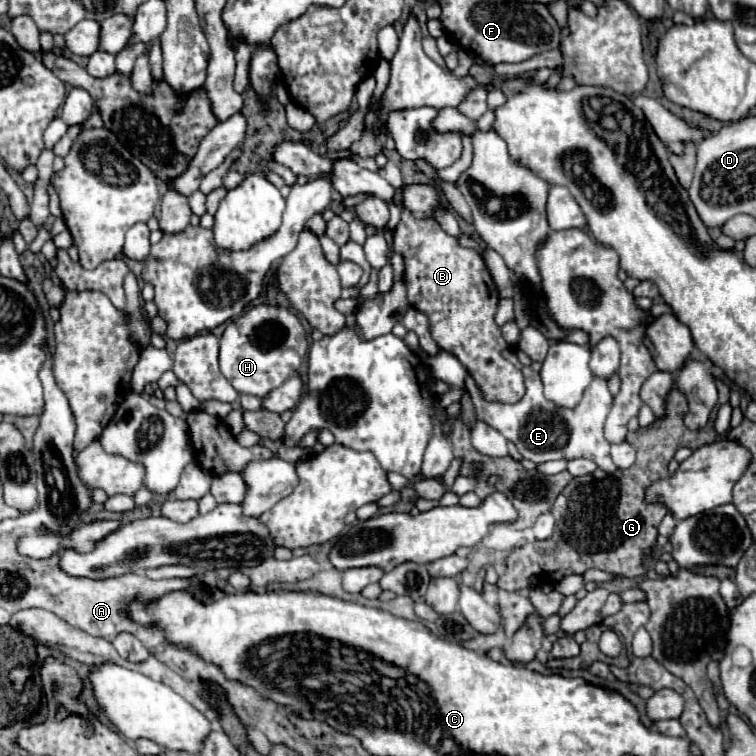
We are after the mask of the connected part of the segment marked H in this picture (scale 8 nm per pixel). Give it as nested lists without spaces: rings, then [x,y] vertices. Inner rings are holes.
[[[257,305],[225,327],[219,349],[219,369],[239,395],[247,393],[263,399],[299,369],[307,349],[307,333],[295,313],[285,307]]]

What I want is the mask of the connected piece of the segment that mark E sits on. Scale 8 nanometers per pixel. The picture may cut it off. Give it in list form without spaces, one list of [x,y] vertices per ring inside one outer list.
[[[513,349],[503,351],[503,355],[517,369],[521,369],[521,373],[525,377],[527,393],[523,395],[523,399],[519,399],[517,403],[511,403],[511,405],[509,403],[491,403],[491,401],[483,399],[483,395],[479,393],[479,387],[473,385],[471,377],[467,377],[467,391],[473,399],[479,421],[487,423],[489,427],[497,429],[503,437],[513,441],[517,445],[519,453],[533,463],[543,463],[543,461],[553,461],[553,459],[567,459],[569,461],[569,459],[585,457],[585,459],[595,461],[599,465],[599,469],[613,473],[617,467],[611,461],[609,443],[603,437],[603,425],[605,425],[607,413],[613,405],[613,395],[607,389],[607,381],[593,379],[591,385],[587,387],[581,403],[573,409],[565,409],[565,407],[557,407],[555,403],[551,403],[543,397],[543,391],[541,391],[543,385],[541,385],[539,373],[533,371],[531,367],[521,365]]]

